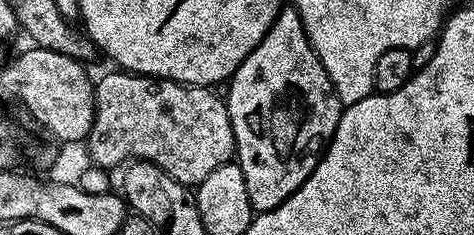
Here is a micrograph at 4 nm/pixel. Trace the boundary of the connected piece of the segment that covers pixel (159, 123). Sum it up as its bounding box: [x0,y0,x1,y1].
[84,69,235,185]

